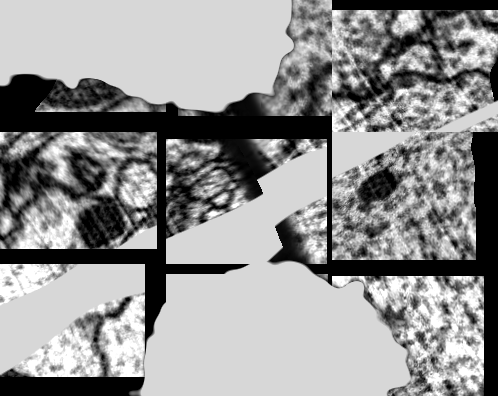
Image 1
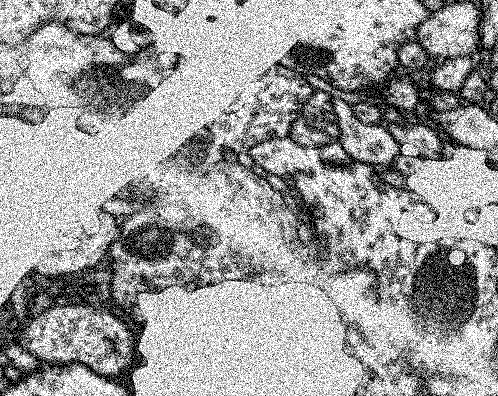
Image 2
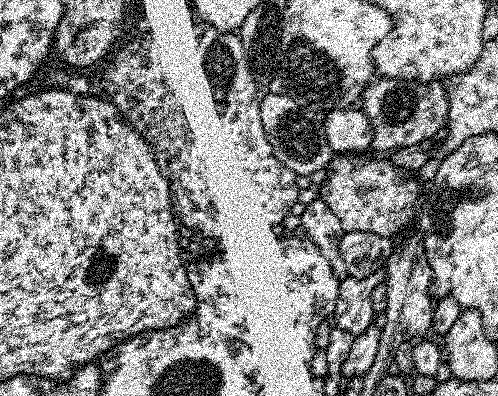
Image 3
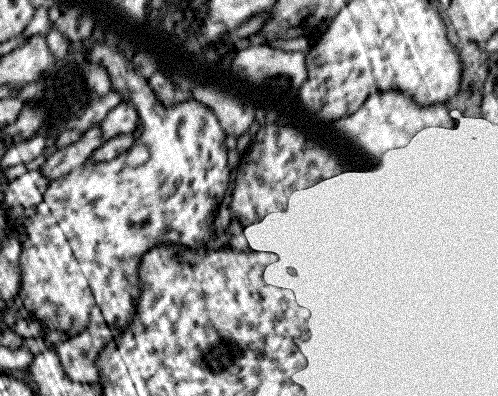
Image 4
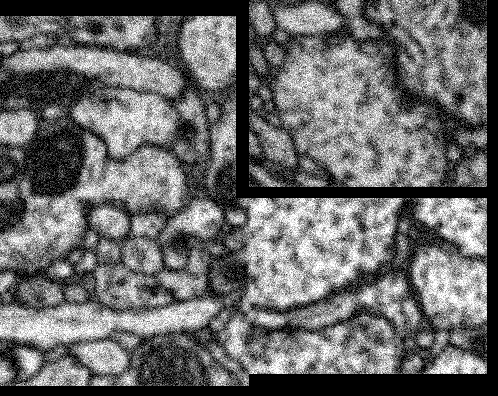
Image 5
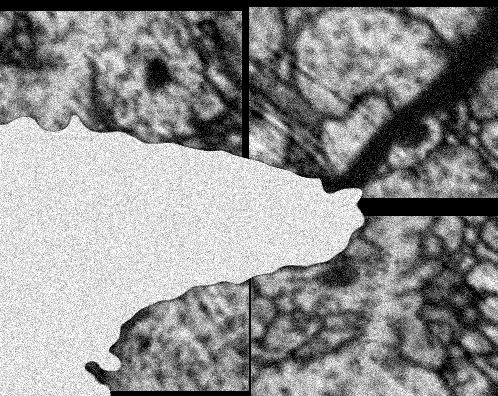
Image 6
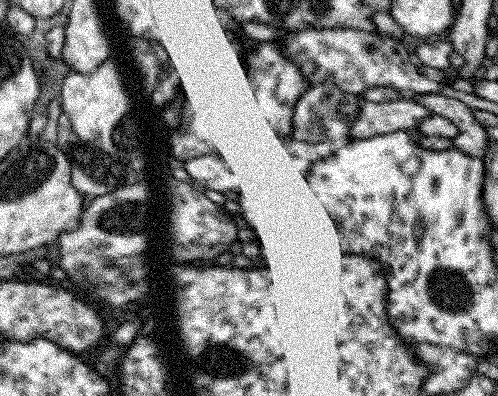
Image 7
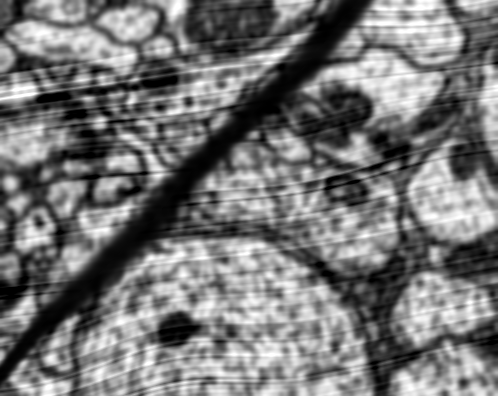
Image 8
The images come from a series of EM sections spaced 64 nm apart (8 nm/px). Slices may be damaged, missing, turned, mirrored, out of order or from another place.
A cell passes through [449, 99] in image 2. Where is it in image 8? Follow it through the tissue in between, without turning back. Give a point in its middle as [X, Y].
[116, 96]

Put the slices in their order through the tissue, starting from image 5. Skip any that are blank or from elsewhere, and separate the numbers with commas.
5, 1, 8, 4, 6, 7, 3, 2

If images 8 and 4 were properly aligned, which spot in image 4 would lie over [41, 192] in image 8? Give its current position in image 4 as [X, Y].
[32, 166]

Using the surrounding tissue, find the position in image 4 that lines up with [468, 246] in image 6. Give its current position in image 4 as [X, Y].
[51, 25]

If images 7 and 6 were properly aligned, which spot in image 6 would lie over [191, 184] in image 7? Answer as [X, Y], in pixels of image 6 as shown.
[479, 153]

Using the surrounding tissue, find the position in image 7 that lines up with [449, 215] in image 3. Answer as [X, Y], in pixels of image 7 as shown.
[304, 4]

